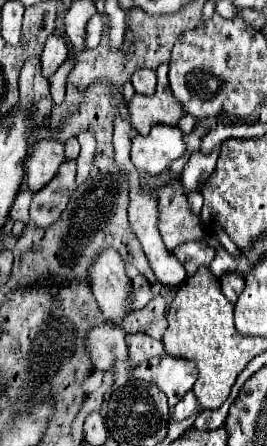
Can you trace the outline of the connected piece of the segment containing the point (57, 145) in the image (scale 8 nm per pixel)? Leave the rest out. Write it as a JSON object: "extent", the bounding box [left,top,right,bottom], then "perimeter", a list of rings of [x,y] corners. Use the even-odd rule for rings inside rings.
{"extent":[28,141,66,193],"perimeter":[[[40,141],[28,155],[28,187],[32,193],[44,189],[58,173],[60,165],[66,161],[64,143],[60,141]]]}

